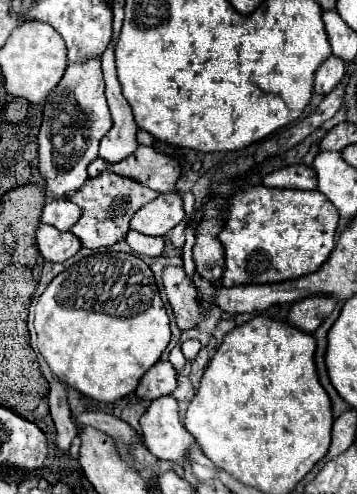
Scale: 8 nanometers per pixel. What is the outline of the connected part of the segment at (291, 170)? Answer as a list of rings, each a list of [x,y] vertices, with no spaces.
[[[288,165],[268,173],[262,183],[266,187],[286,187],[286,189],[316,189],[316,173],[306,165]]]

